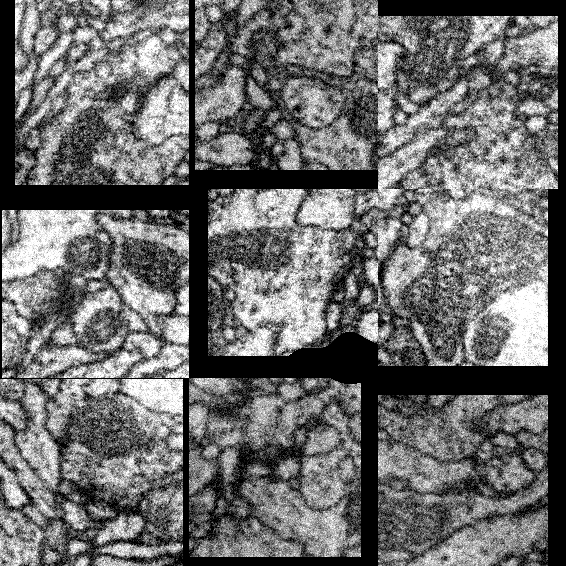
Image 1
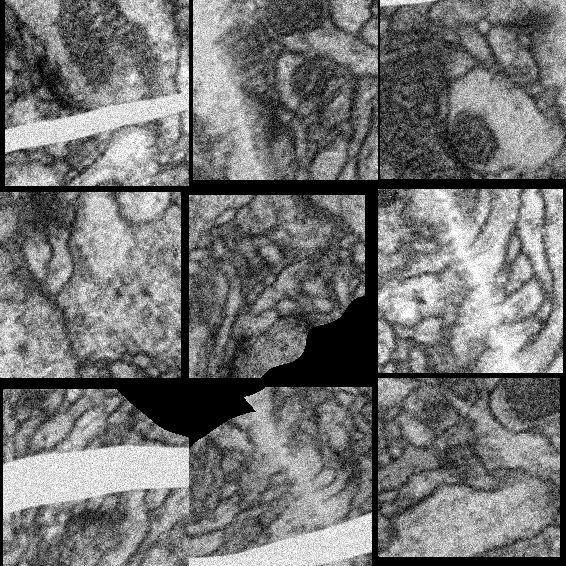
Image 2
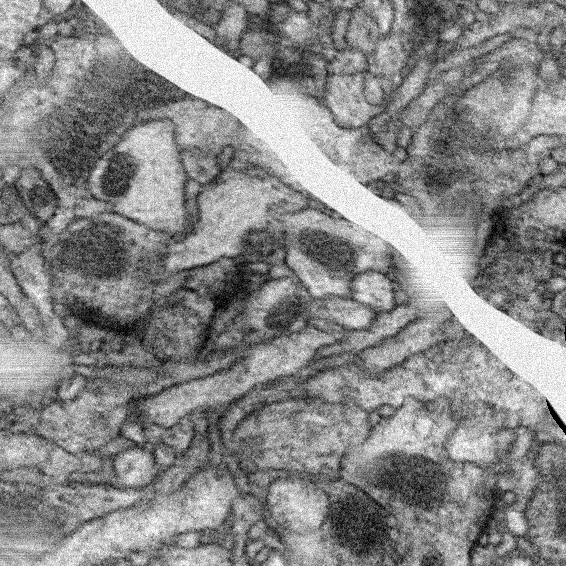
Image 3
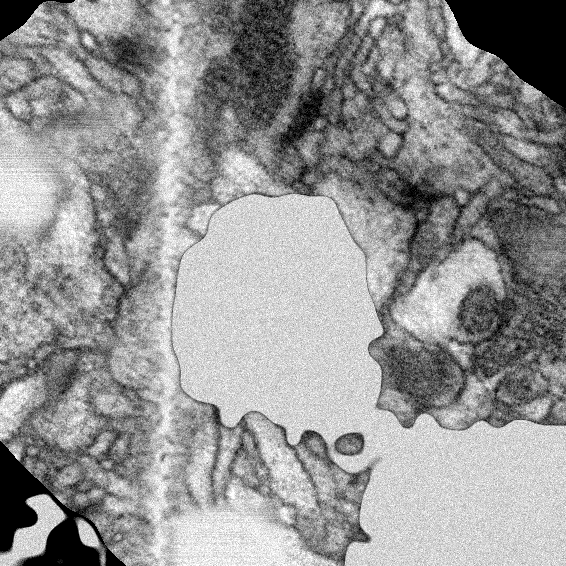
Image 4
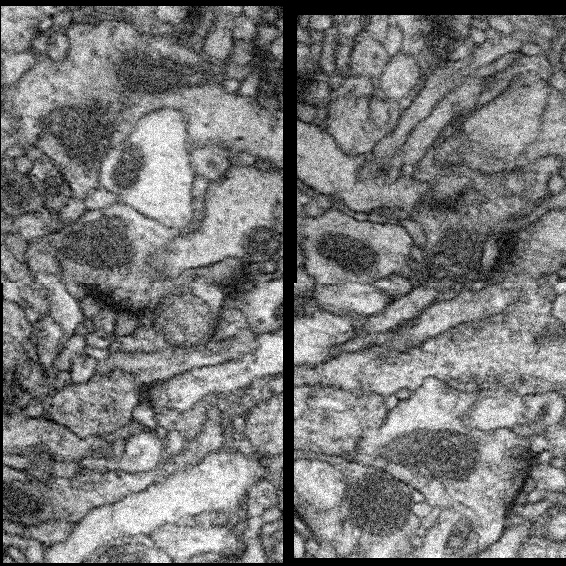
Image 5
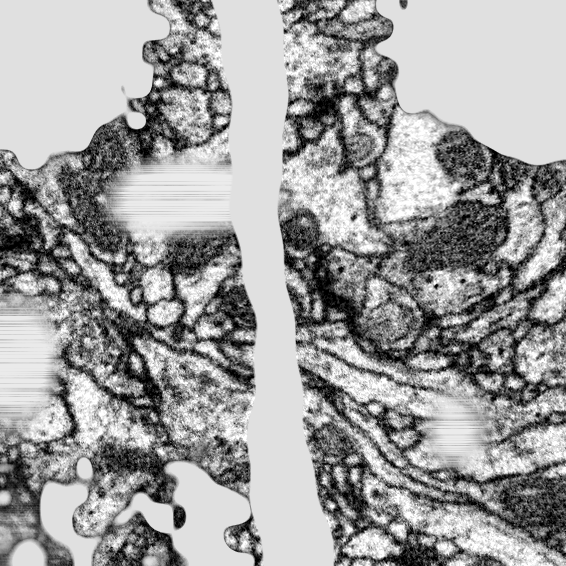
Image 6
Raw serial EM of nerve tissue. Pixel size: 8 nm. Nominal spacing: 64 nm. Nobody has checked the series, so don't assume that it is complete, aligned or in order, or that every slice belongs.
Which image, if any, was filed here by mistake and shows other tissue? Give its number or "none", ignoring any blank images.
none

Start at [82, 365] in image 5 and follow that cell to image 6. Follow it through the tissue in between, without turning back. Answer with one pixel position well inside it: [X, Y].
[492, 383]

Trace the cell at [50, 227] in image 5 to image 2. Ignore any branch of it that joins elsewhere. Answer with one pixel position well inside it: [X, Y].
[421, 486]

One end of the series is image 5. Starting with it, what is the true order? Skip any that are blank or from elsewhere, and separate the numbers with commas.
5, 3, 1, 6, 4, 2

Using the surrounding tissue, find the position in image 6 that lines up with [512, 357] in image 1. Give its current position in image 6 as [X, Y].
[432, 179]

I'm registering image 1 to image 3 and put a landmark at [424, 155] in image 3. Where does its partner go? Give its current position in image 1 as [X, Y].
[54, 161]

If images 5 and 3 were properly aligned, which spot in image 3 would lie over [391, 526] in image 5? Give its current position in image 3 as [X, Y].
[370, 548]

